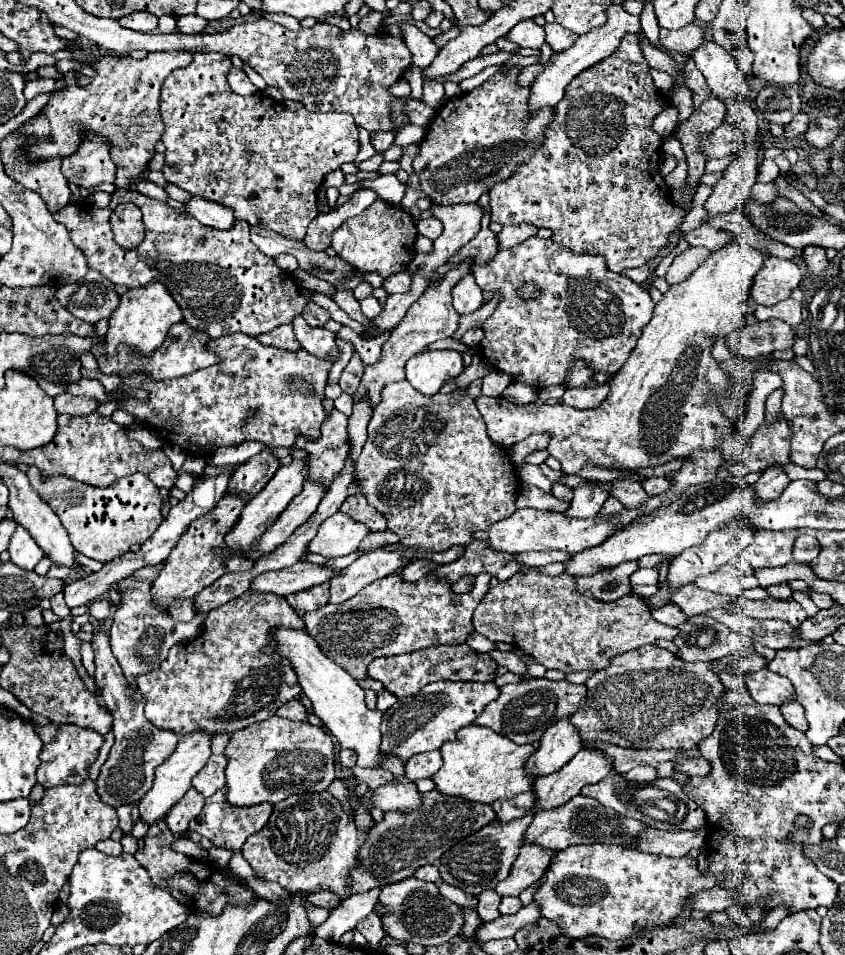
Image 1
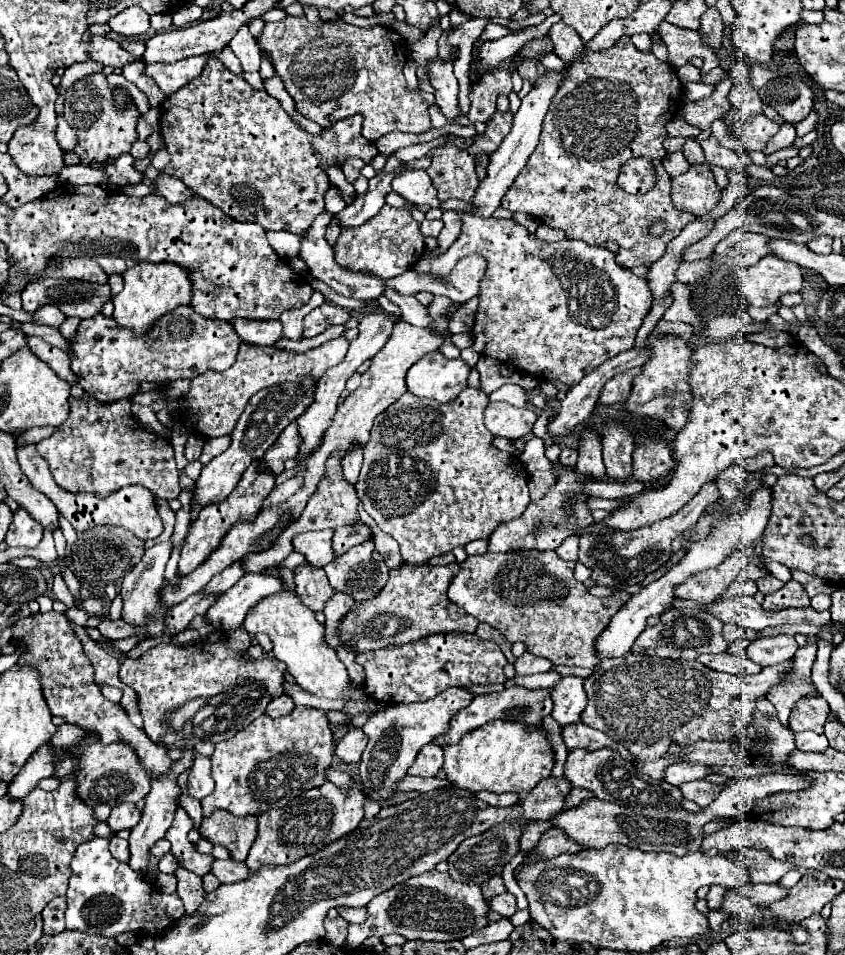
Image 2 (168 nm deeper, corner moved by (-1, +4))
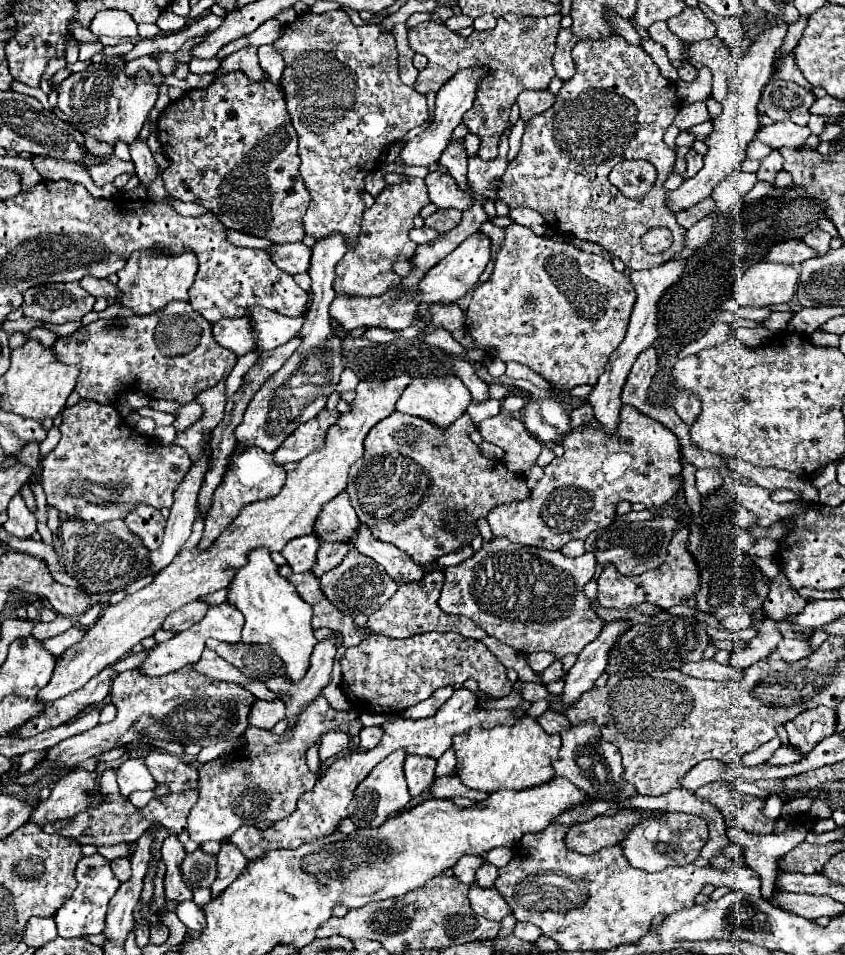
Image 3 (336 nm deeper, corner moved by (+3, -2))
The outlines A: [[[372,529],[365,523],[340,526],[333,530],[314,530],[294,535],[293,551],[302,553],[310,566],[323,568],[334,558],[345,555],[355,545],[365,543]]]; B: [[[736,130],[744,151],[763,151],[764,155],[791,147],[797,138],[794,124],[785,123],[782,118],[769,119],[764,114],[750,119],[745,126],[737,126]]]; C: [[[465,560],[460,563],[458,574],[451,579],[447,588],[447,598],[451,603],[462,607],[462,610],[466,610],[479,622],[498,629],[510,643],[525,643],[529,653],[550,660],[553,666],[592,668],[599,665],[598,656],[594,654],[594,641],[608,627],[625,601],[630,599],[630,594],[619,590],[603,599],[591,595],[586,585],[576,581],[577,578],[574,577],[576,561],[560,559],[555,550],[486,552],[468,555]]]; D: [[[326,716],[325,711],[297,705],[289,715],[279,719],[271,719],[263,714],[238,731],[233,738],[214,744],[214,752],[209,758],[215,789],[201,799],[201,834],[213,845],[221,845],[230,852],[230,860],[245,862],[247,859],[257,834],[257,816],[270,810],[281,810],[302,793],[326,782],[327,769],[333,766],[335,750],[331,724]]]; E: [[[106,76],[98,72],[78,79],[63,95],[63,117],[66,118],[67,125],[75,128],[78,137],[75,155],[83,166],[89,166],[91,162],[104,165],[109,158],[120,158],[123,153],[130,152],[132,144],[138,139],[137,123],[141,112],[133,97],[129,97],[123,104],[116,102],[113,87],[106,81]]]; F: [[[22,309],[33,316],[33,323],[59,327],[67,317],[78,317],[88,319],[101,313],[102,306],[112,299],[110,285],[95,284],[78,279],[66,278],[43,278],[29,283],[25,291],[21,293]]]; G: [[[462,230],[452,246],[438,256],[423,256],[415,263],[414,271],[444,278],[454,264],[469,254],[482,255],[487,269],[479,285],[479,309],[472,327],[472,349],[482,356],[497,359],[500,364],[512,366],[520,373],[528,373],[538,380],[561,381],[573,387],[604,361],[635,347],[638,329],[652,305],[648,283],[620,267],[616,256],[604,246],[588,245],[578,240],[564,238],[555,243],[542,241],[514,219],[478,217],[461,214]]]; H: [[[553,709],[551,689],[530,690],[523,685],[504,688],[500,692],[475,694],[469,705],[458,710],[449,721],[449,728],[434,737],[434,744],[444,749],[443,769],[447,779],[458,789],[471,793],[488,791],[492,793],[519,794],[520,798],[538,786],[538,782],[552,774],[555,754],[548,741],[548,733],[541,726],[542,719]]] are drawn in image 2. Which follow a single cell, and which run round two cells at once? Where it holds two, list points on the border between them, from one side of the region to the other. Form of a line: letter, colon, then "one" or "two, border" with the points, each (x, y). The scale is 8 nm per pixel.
A: two, border (333, 530), (331, 549), (334, 557)
B: two, border (784, 123), (763, 147), (763, 150)
C: one
D: two, border (255, 817), (235, 817), (224, 810), (216, 809), (208, 817), (203, 818)
E: one
F: two, border (30, 313), (50, 303), (65, 317)
G: one
H: two, border (540, 726), (529, 729), (521, 722), (497, 718), (470, 730), (459, 741), (443, 748)

